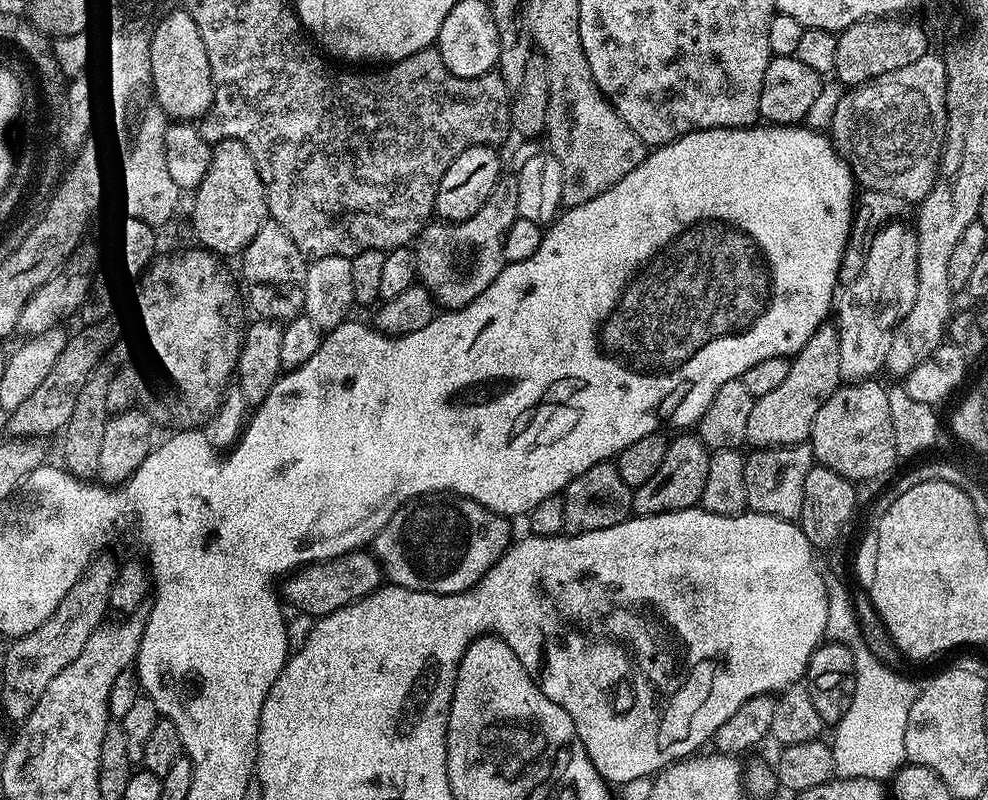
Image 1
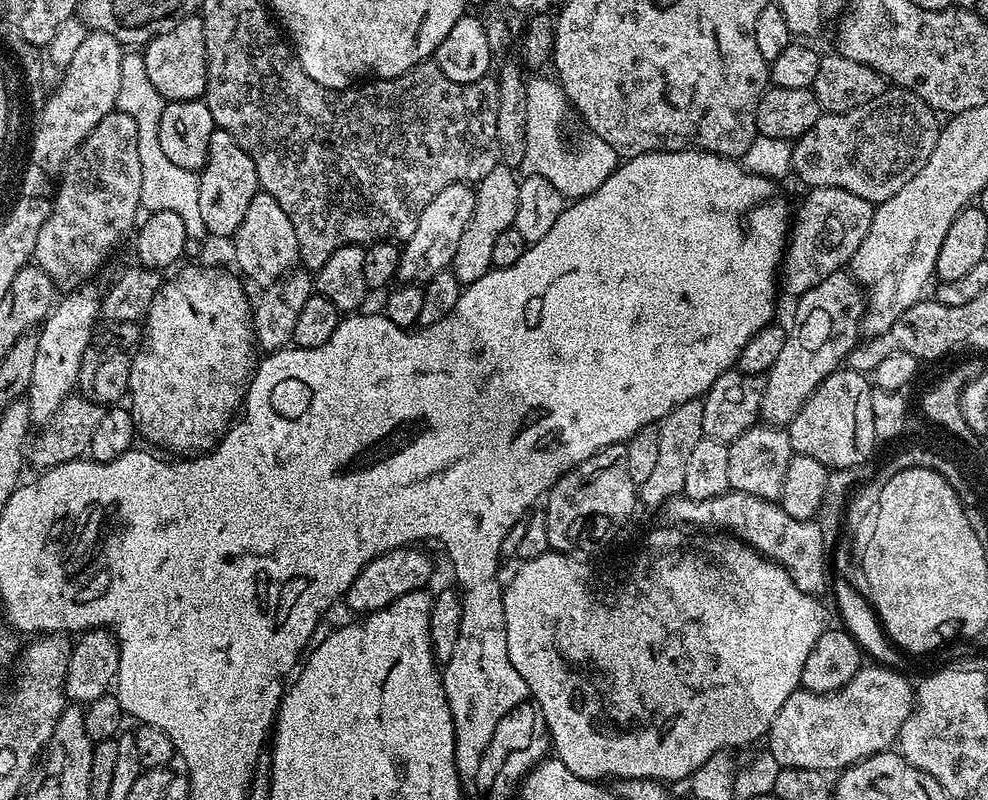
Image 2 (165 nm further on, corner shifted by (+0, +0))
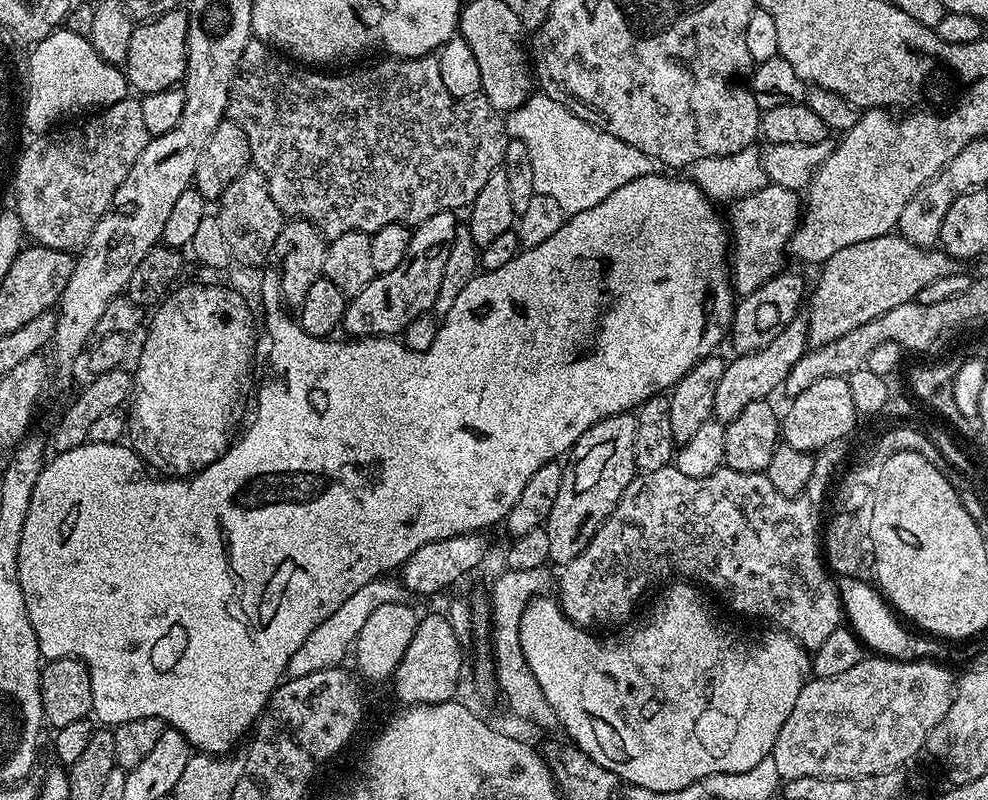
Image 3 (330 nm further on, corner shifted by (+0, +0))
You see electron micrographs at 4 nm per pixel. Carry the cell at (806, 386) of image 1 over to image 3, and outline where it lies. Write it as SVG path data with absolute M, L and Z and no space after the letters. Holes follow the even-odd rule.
M889 234L870 238L866 242L854 242L854 246L846 246L838 250L819 269L820 277L816 280L816 289L811 289L810 299L806 304L806 319L808 321L808 342L811 347L820 348L826 342L834 342L834 338L842 338L842 334L850 334L850 330L858 330L870 318L878 318L886 314L886 310L894 310L894 306L902 306L906 302L919 297L922 286L930 286L940 276L949 276L957 271L957 261L953 260L943 250L935 247L919 248L899 234Z

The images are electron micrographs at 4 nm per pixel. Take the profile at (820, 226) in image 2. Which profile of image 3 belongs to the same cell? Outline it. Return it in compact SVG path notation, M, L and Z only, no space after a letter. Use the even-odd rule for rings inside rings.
M768 183L760 191L733 201L729 208L733 289L739 297L749 296L781 271L780 261L784 252L786 256L802 215L802 198L795 190Z

